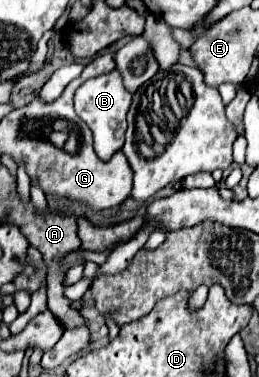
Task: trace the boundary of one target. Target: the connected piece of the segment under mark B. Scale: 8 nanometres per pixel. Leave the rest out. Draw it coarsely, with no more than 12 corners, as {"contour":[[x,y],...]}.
{"contour":[[119,70],[77,88],[75,112],[107,162],[123,148],[131,94]]}

